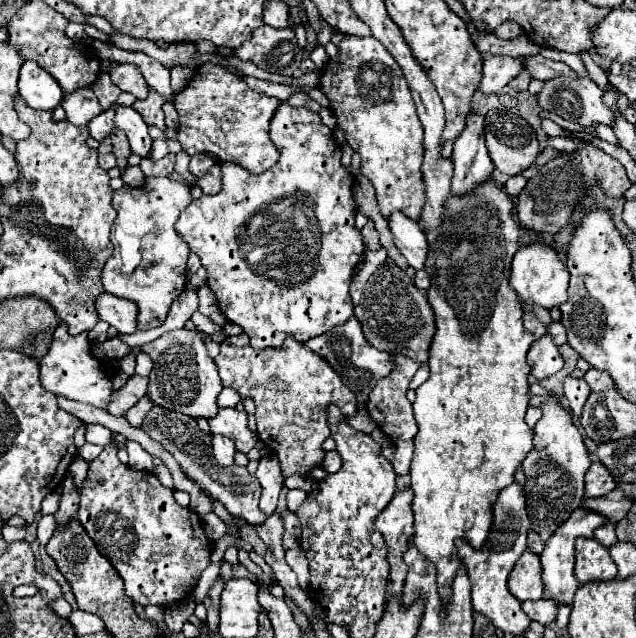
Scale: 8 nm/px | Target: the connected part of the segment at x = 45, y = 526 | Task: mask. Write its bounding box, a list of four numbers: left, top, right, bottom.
[38,516,56,546]

